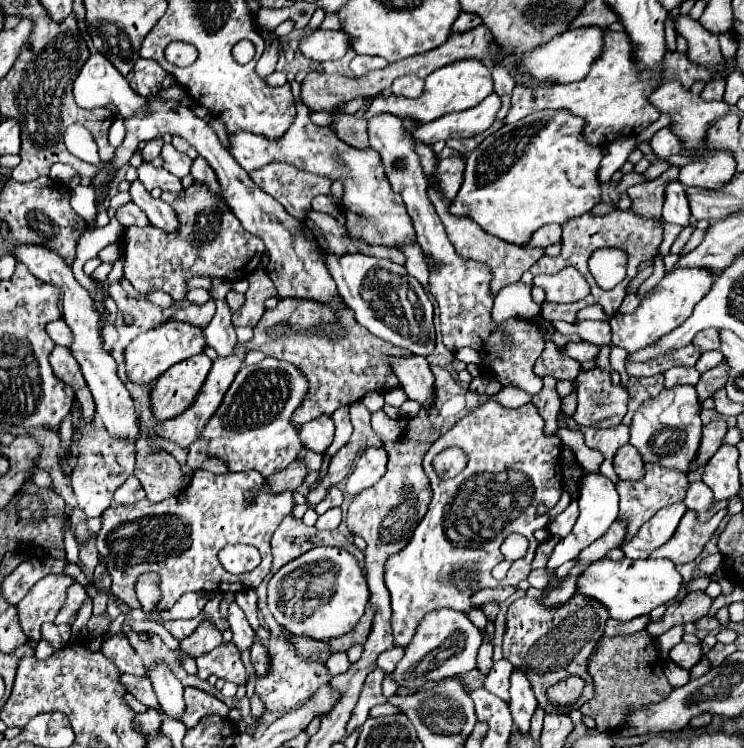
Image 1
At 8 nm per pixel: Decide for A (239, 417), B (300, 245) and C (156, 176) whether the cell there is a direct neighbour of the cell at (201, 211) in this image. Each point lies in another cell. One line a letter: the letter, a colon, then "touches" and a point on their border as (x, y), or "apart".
A: apart
B: touches (244, 227)
C: touches (173, 193)

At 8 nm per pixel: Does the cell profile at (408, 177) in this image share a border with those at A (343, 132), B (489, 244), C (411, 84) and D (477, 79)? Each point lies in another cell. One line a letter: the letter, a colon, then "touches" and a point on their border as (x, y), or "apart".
A: touches (367, 133)
B: touches (438, 214)
C: apart
D: touches (385, 112)

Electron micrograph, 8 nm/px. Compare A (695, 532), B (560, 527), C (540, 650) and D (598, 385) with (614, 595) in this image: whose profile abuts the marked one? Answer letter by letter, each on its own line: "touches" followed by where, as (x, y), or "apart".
A: touches (663, 558)
B: apart
C: touches (595, 600)
D: apart

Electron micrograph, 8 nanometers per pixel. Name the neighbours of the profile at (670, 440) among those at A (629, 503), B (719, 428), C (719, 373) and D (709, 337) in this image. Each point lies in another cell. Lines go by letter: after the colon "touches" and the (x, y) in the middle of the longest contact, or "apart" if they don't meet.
A: touches (665, 467)
B: touches (699, 447)
C: touches (697, 393)
D: apart

